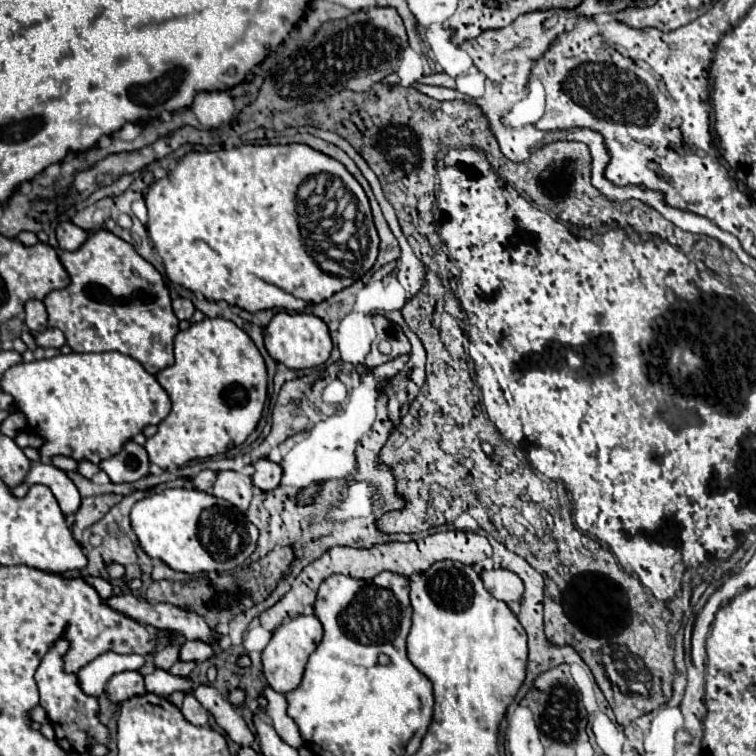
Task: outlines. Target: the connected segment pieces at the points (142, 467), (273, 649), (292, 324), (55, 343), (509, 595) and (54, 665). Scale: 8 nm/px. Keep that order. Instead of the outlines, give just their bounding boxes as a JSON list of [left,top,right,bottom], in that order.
[[100,442,148,482],[262,614,322,694],[264,312,332,370],[36,328,66,348],[480,570,522,604],[34,634,110,752]]

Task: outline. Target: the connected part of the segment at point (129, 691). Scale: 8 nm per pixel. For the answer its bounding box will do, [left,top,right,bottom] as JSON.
[108,670,144,702]

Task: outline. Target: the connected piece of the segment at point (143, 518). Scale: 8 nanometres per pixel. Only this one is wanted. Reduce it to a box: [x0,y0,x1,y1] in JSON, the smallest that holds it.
[130,488,258,574]

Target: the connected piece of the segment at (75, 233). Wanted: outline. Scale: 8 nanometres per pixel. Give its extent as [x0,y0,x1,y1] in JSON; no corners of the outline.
[56,220,88,250]

